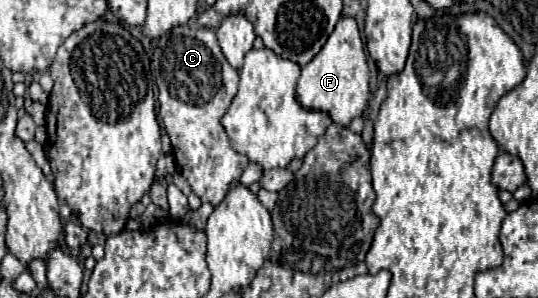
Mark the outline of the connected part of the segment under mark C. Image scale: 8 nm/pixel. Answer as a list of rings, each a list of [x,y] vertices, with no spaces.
[[[178,25],[160,37],[152,55],[152,75],[158,85],[158,117],[172,139],[176,165],[192,191],[216,207],[226,197],[230,181],[236,181],[250,163],[244,153],[234,151],[220,123],[236,97],[238,71],[226,61],[214,29]]]

